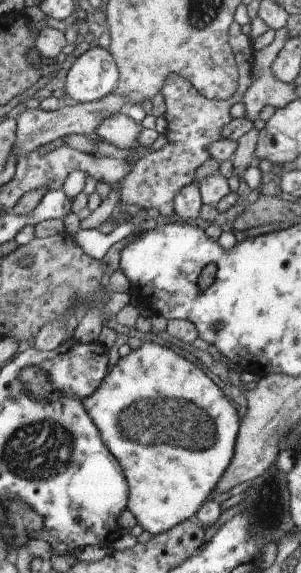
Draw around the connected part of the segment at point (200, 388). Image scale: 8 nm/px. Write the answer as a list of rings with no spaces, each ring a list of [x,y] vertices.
[[[142,342],[135,350],[124,357],[119,357],[115,365],[104,374],[99,386],[86,398],[82,400],[87,416],[95,425],[98,435],[105,445],[105,448],[115,458],[117,464],[123,471],[126,485],[128,488],[128,501],[126,509],[131,512],[137,521],[137,525],[143,528],[143,531],[151,535],[164,533],[166,530],[173,528],[176,524],[182,523],[187,519],[194,518],[195,513],[208,498],[209,492],[214,489],[215,483],[226,469],[231,455],[234,451],[234,440],[239,428],[239,420],[233,406],[225,399],[219,388],[197,367],[185,358],[176,354],[167,346],[160,346],[155,342]]]

